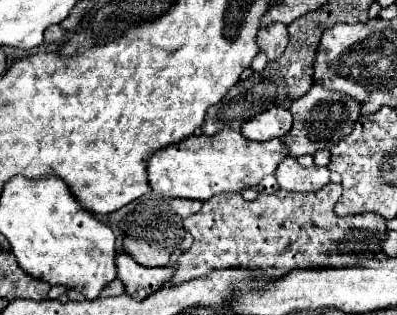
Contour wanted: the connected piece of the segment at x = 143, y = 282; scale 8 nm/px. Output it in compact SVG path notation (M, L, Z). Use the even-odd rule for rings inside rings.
M123 249L117 251L115 265L117 265L117 279L125 283L127 293L135 299L149 297L149 293L153 293L173 273L171 267L153 267L153 269L141 267Z

